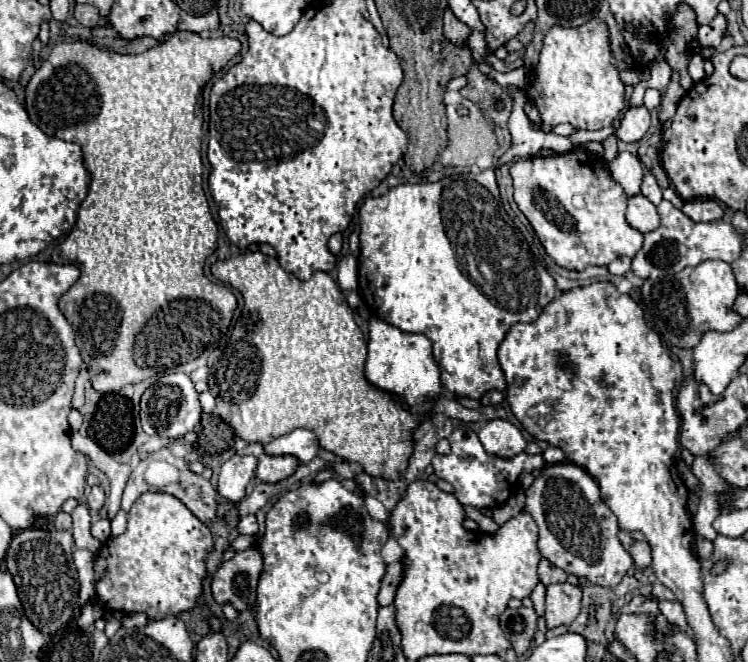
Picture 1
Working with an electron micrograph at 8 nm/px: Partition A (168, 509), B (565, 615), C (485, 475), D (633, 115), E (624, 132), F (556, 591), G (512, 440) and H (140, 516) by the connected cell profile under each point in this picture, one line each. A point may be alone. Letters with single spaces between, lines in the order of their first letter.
A H
B F
C
D E
G

